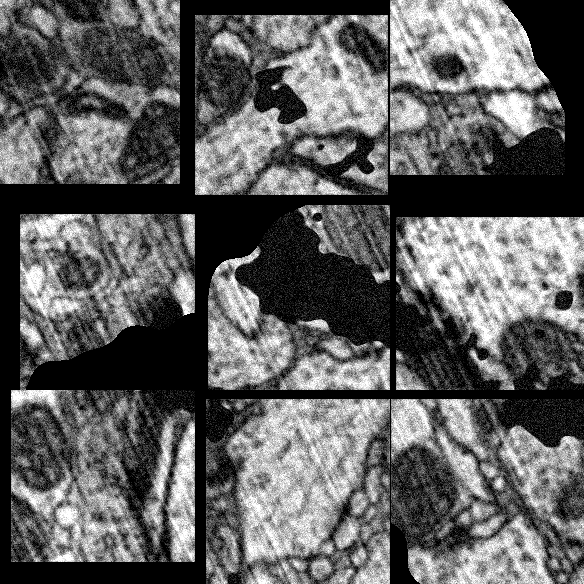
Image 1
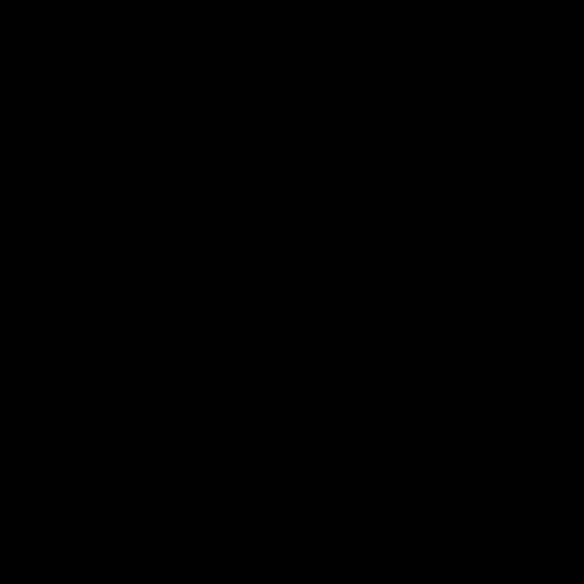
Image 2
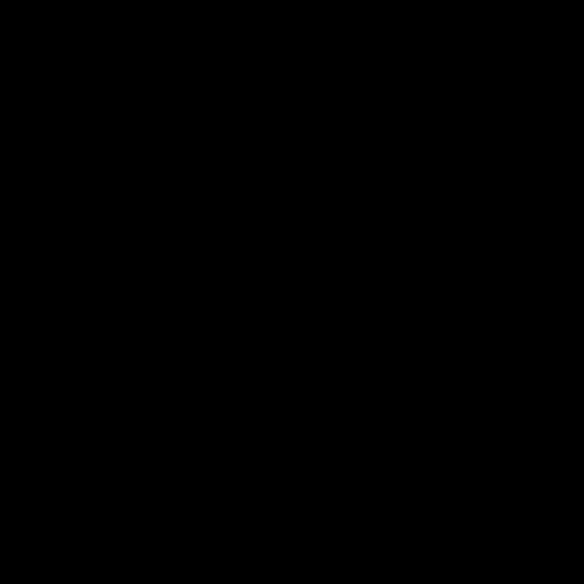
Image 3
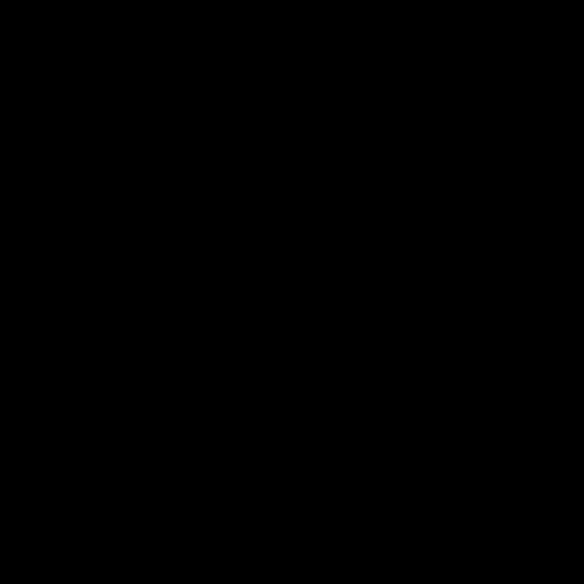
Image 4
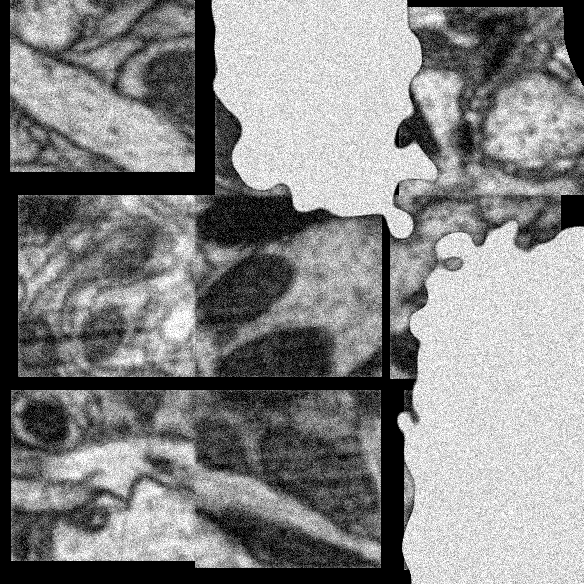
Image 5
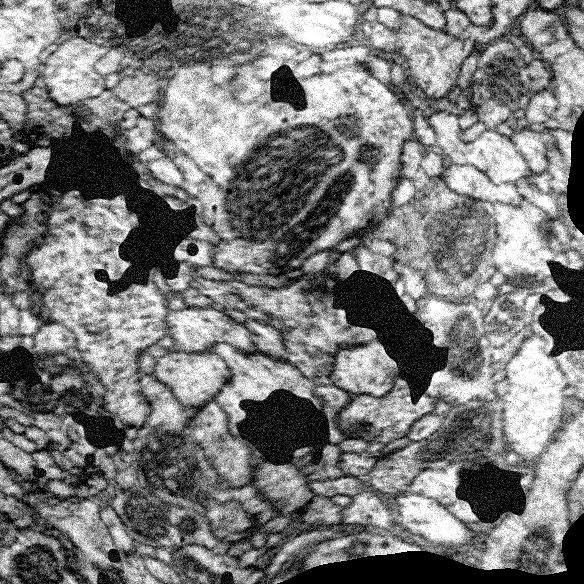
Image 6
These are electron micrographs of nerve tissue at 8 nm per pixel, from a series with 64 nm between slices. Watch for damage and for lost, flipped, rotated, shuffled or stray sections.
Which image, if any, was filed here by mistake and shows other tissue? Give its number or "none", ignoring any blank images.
6

